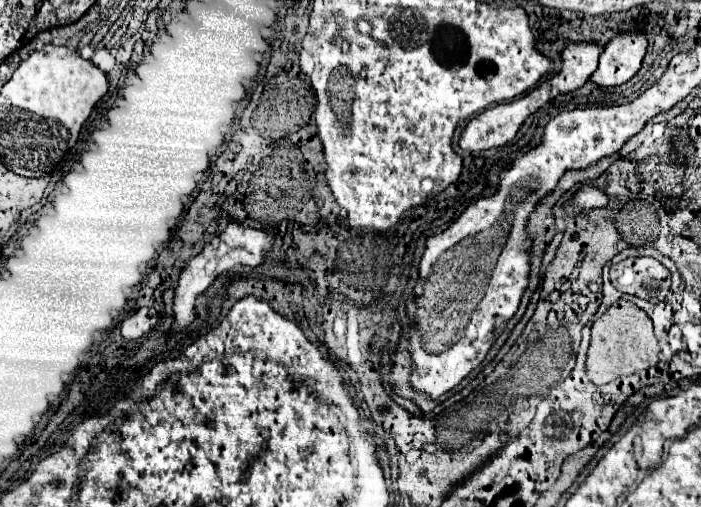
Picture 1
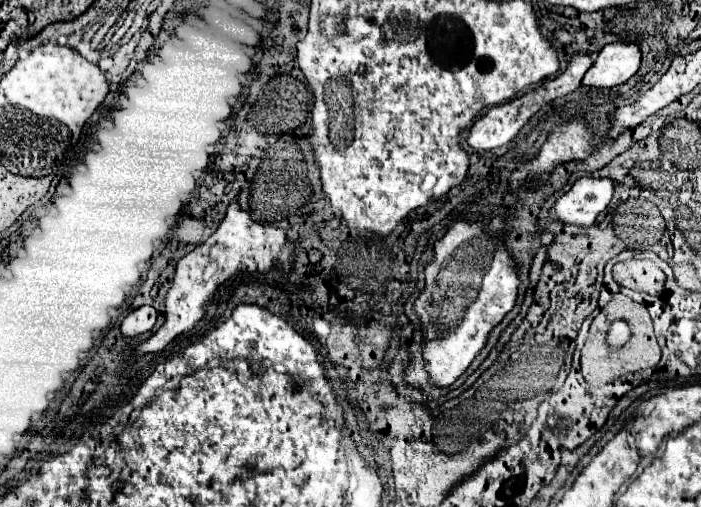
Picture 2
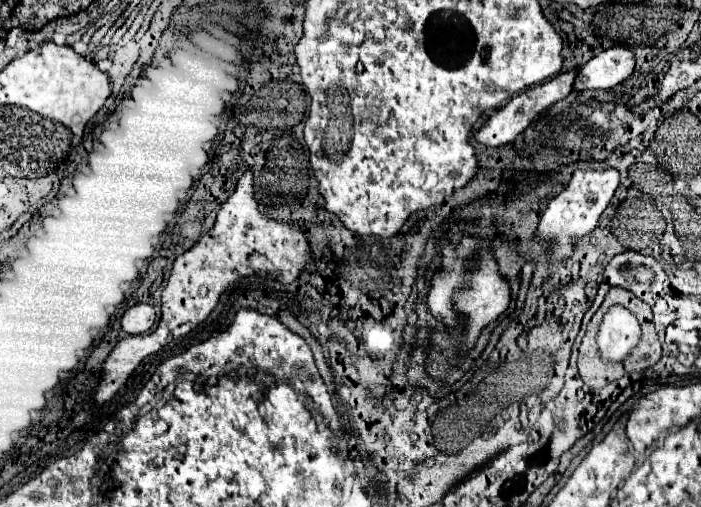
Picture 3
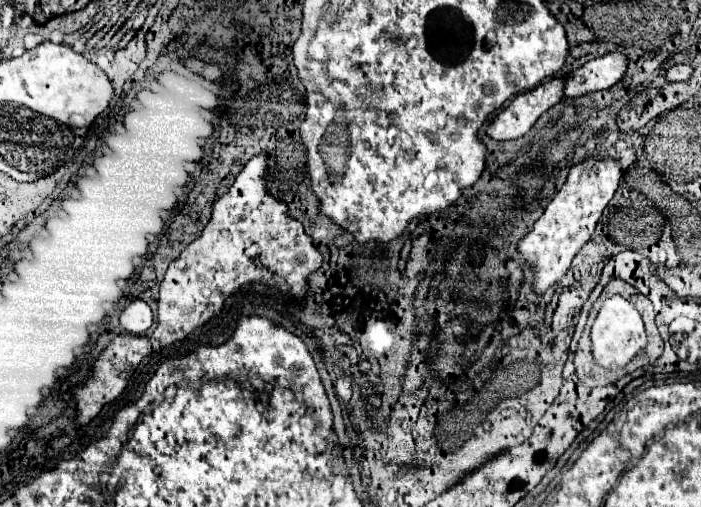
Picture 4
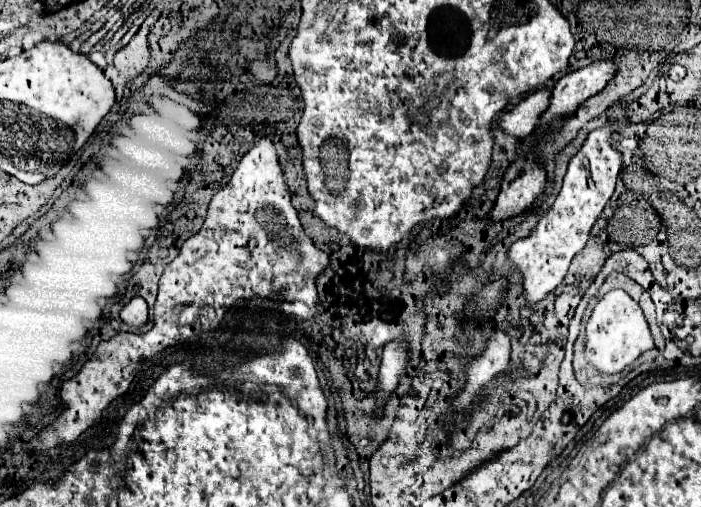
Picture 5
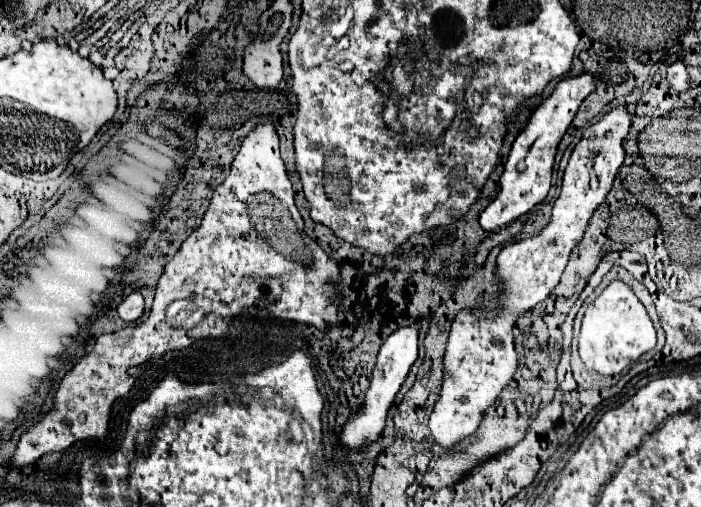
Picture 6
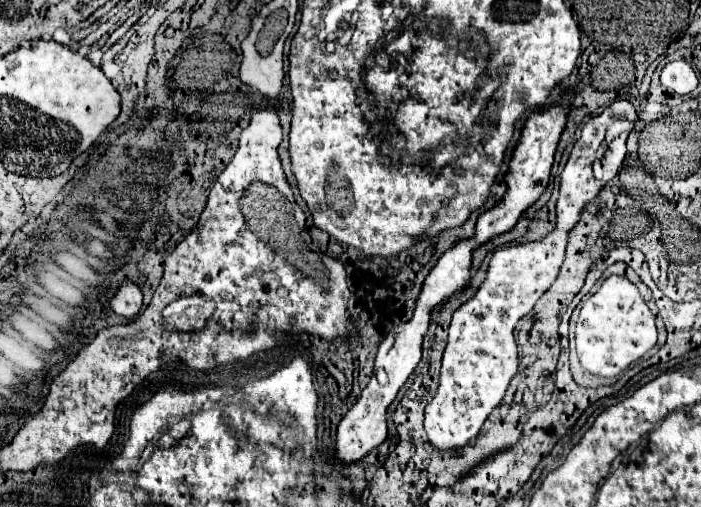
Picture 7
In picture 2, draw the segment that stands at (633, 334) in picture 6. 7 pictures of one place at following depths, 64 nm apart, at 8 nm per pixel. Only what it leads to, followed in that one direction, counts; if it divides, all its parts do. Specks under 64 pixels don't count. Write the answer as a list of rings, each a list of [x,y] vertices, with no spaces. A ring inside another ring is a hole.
[[[616,320],[616,324],[612,324],[612,328],[608,330],[608,344],[612,348],[620,348],[620,344],[626,344],[628,336],[630,336],[628,324],[624,324],[622,320]]]

